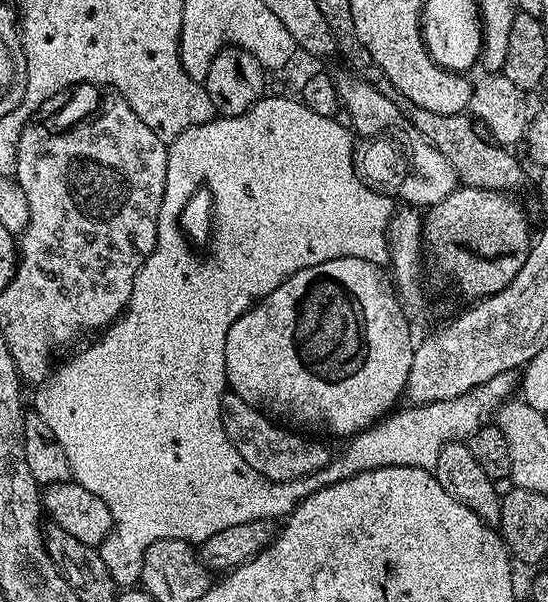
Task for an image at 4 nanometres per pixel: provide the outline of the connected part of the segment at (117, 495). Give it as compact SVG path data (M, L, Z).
M271 95L260 99L242 115L208 119L203 125L195 125L171 140L168 144L167 181L163 189L163 205L159 209L159 217L157 218L155 249L146 257L141 268L137 270L137 275L133 279L129 306L125 308L120 318L100 336L102 339L98 343L83 348L74 359L67 360L61 368L58 366L49 378L36 388L36 418L47 421L47 429L51 429L51 433L55 433L55 441L63 449L63 453L67 453L72 482L83 485L83 489L91 489L91 493L95 493L95 497L99 497L111 513L113 527L103 544L103 554L107 573L111 573L114 581L119 585L140 584L143 553L147 553L147 545L155 545L155 541L182 539L184 543L200 545L207 537L220 533L222 529L231 529L231 525L243 525L247 521L259 521L260 519L284 520L303 500L311 497L311 493L315 493L327 485L335 485L347 477L367 473L371 469L414 467L415 469L432 471L435 461L439 461L439 453L443 451L443 445L468 441L481 426L490 422L491 416L497 408L505 400L508 400L519 387L518 372L508 371L507 373L499 373L499 377L491 377L491 381L487 381L454 399L407 405L403 411L399 411L395 415L393 415L394 413L388 414L379 419L373 426L357 432L346 442L349 444L338 455L336 452L330 458L329 464L301 479L288 479L276 483L270 479L265 479L259 473L255 473L255 469L251 469L251 465L247 465L247 461L243 461L243 457L239 457L239 449L235 449L235 445L231 445L231 441L227 441L227 431L223 429L223 421L221 420L221 399L227 393L225 346L231 325L235 325L235 321L239 321L241 314L248 311L253 304L263 297L267 297L267 293L279 289L279 285L283 285L283 281L287 281L287 277L299 273L299 269L307 269L311 265L323 265L323 261L331 261L339 257L359 257L363 261L371 261L378 265L388 264L389 223L395 214L395 203L390 196L382 195L380 191L373 191L365 186L355 166L354 136L346 124L344 127L340 123L340 118L319 117L319 113L311 113L311 109L307 109L307 105L303 105L300 98L284 99L281 95Z

